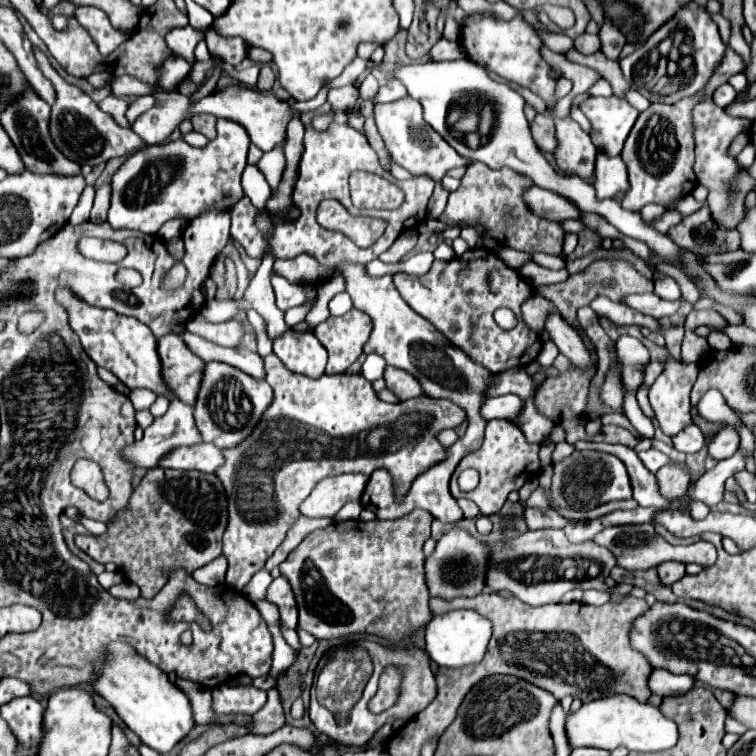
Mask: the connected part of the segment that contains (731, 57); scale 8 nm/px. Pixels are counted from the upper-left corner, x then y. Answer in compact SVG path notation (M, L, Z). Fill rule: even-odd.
M728 46L728 48L726 48L726 56L724 56L720 68L714 72L714 76L710 78L710 82L708 82L708 86L706 86L706 92L712 94L720 84L726 84L730 76L734 76L734 74L738 74L738 72L744 72L744 70L746 70L746 62L740 60L740 54L736 54L736 52Z

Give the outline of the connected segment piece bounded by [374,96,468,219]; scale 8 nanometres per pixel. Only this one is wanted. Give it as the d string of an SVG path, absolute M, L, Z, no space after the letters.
M410 96L376 106L374 116L376 116L378 132L384 138L384 144L388 148L392 160L416 176L426 174L426 176L434 178L435 188L428 204L428 214L430 218L438 219L446 207L449 196L448 191L438 187L438 182L441 182L448 170L452 170L456 166L466 166L468 160L458 156L458 152L438 132L434 132L430 124L426 124L426 120L422 118L420 102L416 102Z

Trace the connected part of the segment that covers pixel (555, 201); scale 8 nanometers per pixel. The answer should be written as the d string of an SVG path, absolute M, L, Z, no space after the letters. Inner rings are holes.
M530 186L528 190L524 190L522 200L536 216L546 218L546 220L562 222L568 218L580 218L580 212L568 200L538 186Z

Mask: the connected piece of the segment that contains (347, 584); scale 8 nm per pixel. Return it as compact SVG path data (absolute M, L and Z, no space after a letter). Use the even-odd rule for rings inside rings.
M414 510L400 520L350 520L330 524L308 534L296 550L280 564L280 572L290 580L300 610L300 628L310 632L316 640L342 638L348 634L376 632L382 638L400 642L412 630L430 622L428 586L424 582L424 552L422 546L430 538L432 514Z

